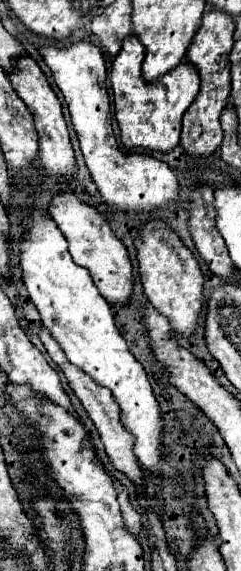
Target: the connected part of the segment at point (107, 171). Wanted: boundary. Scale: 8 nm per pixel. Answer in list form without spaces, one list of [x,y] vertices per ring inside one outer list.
[[[77,42],[65,48],[45,46],[39,48],[45,64],[51,68],[55,84],[65,96],[73,128],[77,132],[85,164],[91,172],[97,190],[103,200],[123,212],[143,214],[149,208],[173,210],[179,196],[179,182],[175,172],[161,160],[145,154],[123,154],[117,146],[117,140],[111,130],[111,112],[109,112],[109,94],[107,94],[107,68],[103,54],[97,46],[89,42]]]

